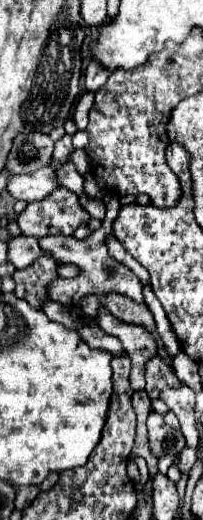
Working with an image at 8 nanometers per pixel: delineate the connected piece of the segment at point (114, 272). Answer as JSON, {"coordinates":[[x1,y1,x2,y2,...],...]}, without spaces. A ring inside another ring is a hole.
{"coordinates":[[109,193,103,203,107,205,107,215,105,215,105,221,101,225,101,229,97,229,95,233,87,235,85,239,75,239,73,235,67,235,67,237,43,237,39,239,39,245,43,249,47,249,57,261,61,263,73,263,79,267,79,275,73,277,73,279,55,279,55,283,47,285,47,295,49,299,61,303,61,305,71,305,73,301,85,297,85,295,91,295,91,293,123,293,125,297,131,297,133,301,139,301,143,303,143,293,141,293,141,281,135,277,133,271,129,271,125,265,117,263,115,259,109,257,107,253,107,247,105,247,105,235,111,233,111,227,113,227,113,221,121,209,121,203,119,203,119,197,115,197,115,193]]}

